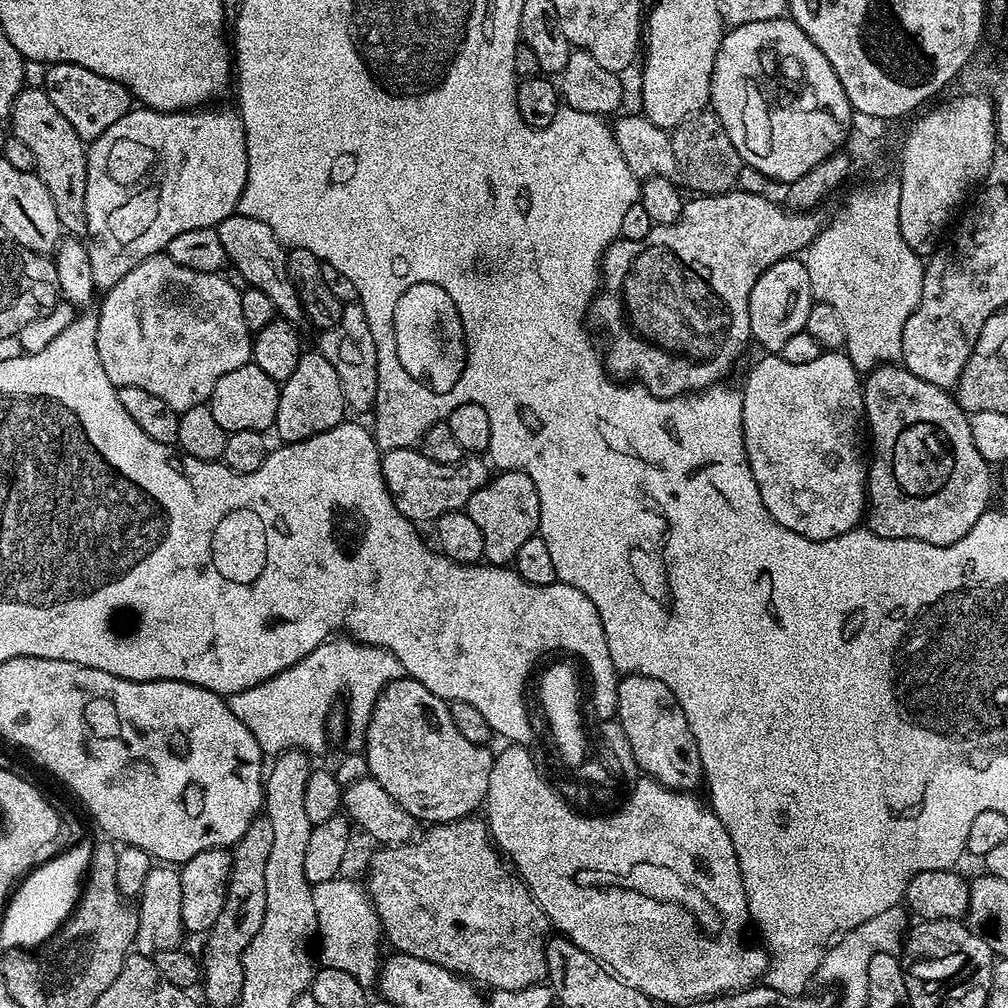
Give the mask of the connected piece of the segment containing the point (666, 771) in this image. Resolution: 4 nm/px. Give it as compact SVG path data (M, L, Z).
M624 674L619 677L616 693L616 716L622 730L626 730L626 738L630 738L630 750L634 750L637 769L645 777L677 792L692 792L701 787L704 771L698 742L694 742L690 722L686 722L686 714L670 686L658 678Z

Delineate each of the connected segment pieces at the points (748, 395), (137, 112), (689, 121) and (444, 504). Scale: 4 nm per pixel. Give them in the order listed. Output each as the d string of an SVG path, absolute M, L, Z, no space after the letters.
M788 257L779 260L770 266L768 270L759 276L758 282L754 284L754 288L750 294L750 324L752 340L759 343L764 349L772 352L772 356L766 356L760 359L749 372L744 388L742 387L743 398L743 436L744 449L748 455L748 465L752 471L754 482L758 486L758 494L762 498L762 502L766 506L766 510L770 510L770 514L782 526L786 526L786 530L794 530L794 534L802 534L811 540L829 540L830 538L838 538L842 534L846 534L851 528L857 527L861 523L862 517L866 512L867 503L867 479L868 465L866 463L866 452L862 450L862 434L864 435L864 395L863 383L859 371L853 366L853 362L840 350L828 350L822 352L818 358L808 363L792 363L786 362L778 353L782 346L786 344L787 339L792 338L794 334L805 331L807 318L813 306L814 297L812 287L810 286L810 276L806 271L803 259L799 257Z
M133 107L110 130L102 133L98 139L87 145L88 165L86 166L86 226L88 227L87 245L90 254L90 267L94 270L94 282L97 289L113 288L134 266L138 266L146 258L161 255L167 249L170 238L178 238L178 234L186 234L186 230L202 230L215 228L227 216L233 215L240 207L242 190L248 177L248 159L246 158L246 138L244 124L240 121L239 111L220 108L217 112L208 110L185 110L183 112L155 112L153 108Z
M695 112L671 129L670 135L679 175L684 175L684 180L693 188L693 193L723 196L725 192L731 192L737 187L742 161L738 150L734 150L734 142L730 142L730 134L726 134L726 126L722 126L715 112Z
M399 448L383 453L380 465L382 478L400 513L413 522L435 522L442 514L467 509L470 494L490 479L489 465L480 460L483 459L465 458L457 464L443 464L434 462L434 458L426 458L426 454L416 448Z

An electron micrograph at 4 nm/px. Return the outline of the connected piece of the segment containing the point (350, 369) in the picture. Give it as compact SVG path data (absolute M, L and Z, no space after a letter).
M348 302L341 307L336 324L330 325L319 333L318 350L334 366L338 382L342 386L344 403L356 412L373 411L378 394L378 354L374 334L370 334L364 307L359 302Z

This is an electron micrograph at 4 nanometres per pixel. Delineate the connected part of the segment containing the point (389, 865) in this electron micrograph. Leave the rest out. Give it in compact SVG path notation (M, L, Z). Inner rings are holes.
M465 818L452 820L448 824L433 824L427 830L424 830L428 832L421 831L416 839L410 841L409 844L384 846L376 850L380 852L374 853L372 861L368 864L366 891L380 919L383 939L387 943L389 940L396 952L405 952L414 958L426 958L426 962L434 962L446 970L461 973L481 985L489 984L489 989L492 990L497 988L502 990L522 990L531 984L541 983L548 975L546 970L546 946L550 939L548 916L540 909L538 902L529 894L523 880L509 867L505 857L501 855L496 845L492 843L492 838L488 835L487 823L483 819L476 819Z

